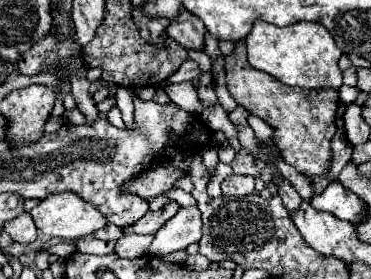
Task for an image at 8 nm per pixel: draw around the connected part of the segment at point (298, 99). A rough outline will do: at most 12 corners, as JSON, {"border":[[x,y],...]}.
{"border":[[226,59],[230,95],[274,129],[314,193],[332,181],[336,89],[302,89]]}

